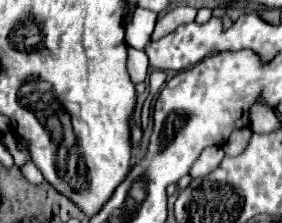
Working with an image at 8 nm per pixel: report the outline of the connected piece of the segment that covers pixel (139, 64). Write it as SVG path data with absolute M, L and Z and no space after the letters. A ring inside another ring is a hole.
M128 48L128 70L134 84L140 84L148 78L148 56L142 50Z

